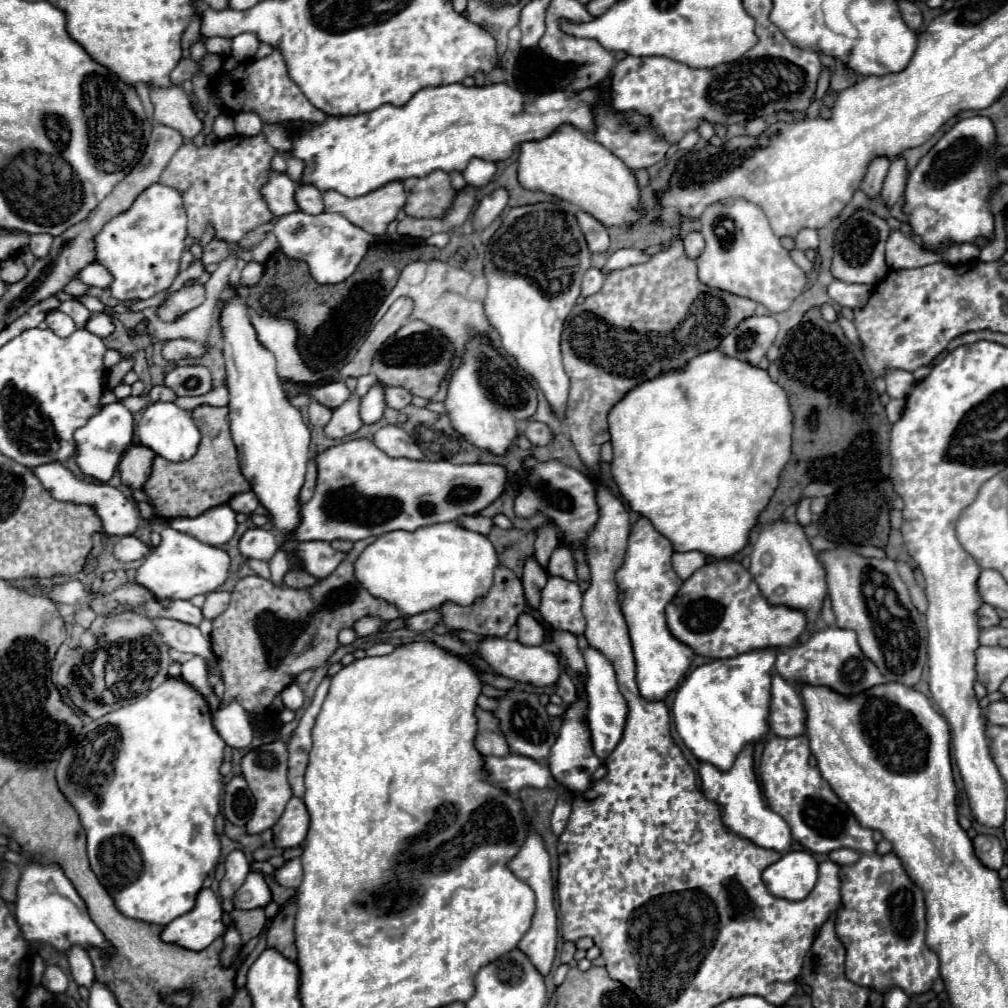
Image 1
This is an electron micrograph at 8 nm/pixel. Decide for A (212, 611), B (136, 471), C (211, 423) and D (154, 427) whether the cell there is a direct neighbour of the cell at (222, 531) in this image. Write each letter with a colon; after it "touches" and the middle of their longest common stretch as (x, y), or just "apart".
A: apart
B: apart
C: touches (200, 514)
D: apart

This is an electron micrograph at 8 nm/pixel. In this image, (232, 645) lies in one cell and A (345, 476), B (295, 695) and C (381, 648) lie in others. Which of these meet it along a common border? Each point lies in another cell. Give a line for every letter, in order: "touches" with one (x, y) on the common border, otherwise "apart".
A: touches (364, 538)
B: touches (287, 687)
C: apart

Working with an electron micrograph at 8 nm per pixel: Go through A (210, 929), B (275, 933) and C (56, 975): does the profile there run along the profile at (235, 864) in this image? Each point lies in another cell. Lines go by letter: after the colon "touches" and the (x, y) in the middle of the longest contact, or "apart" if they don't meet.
A: touches (221, 903)
B: apart
C: apart

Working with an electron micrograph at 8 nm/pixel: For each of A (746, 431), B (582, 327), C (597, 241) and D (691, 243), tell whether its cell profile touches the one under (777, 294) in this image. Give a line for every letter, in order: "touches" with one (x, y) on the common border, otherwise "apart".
A: apart
B: touches (722, 289)
C: apart
D: touches (704, 245)

